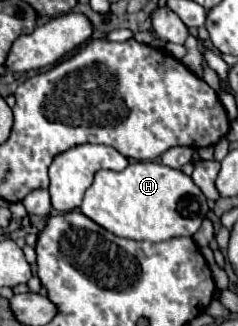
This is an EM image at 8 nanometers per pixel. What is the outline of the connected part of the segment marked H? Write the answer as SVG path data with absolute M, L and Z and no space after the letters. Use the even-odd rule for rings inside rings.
M134 162L122 172L96 172L80 204L80 212L116 236L162 242L176 236L194 236L208 212L208 202L184 172L160 162Z

